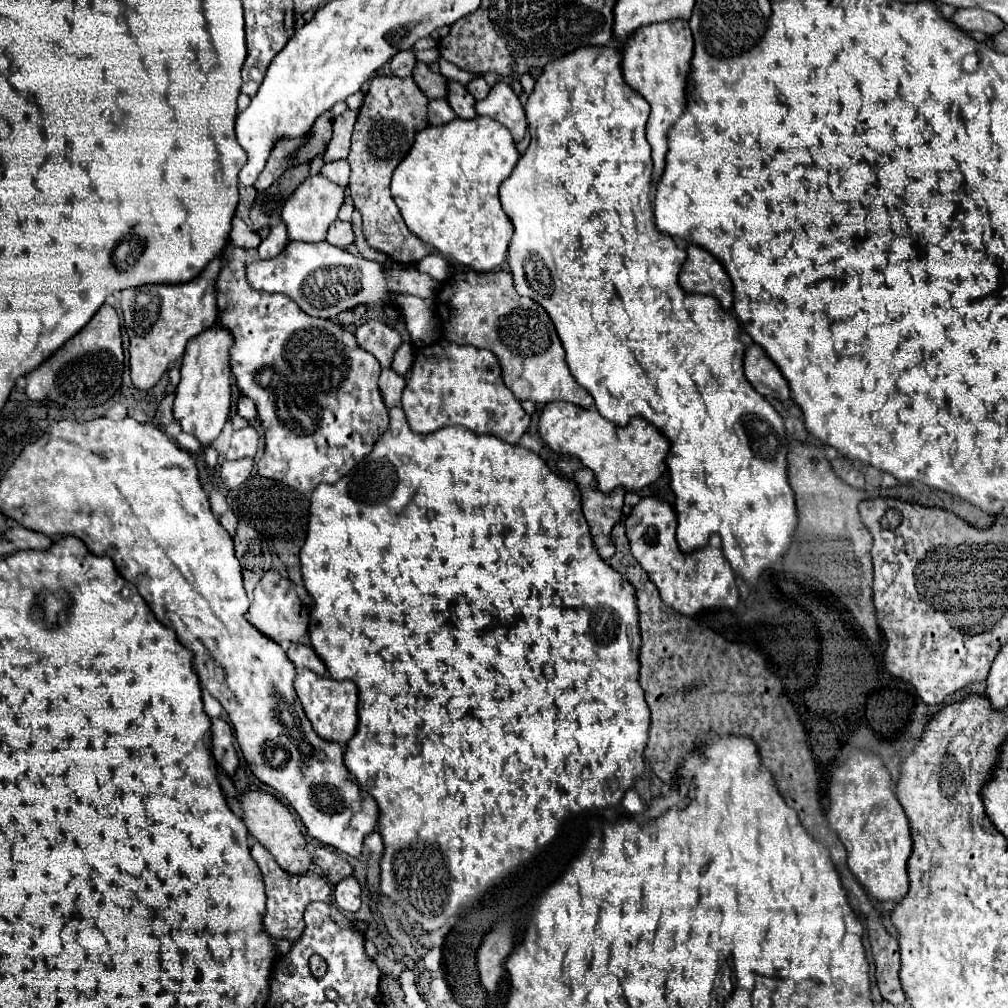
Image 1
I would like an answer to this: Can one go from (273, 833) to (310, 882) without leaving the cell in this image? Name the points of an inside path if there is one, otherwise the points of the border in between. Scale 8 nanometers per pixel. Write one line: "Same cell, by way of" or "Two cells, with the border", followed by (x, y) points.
Two cells, with the border (258, 842), (273, 855), (281, 869), (293, 875), (304, 875), (312, 870)

